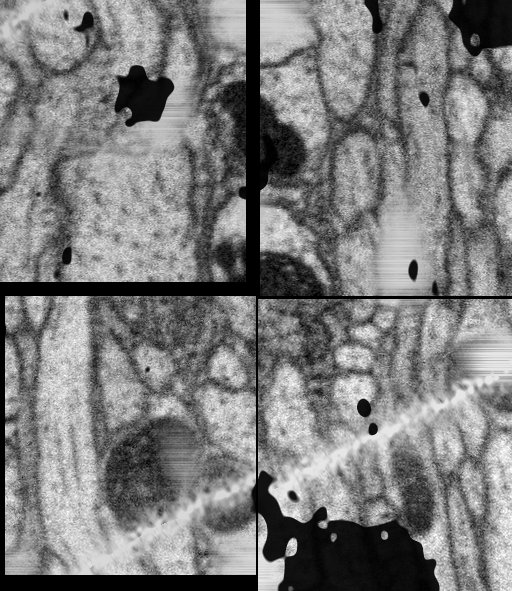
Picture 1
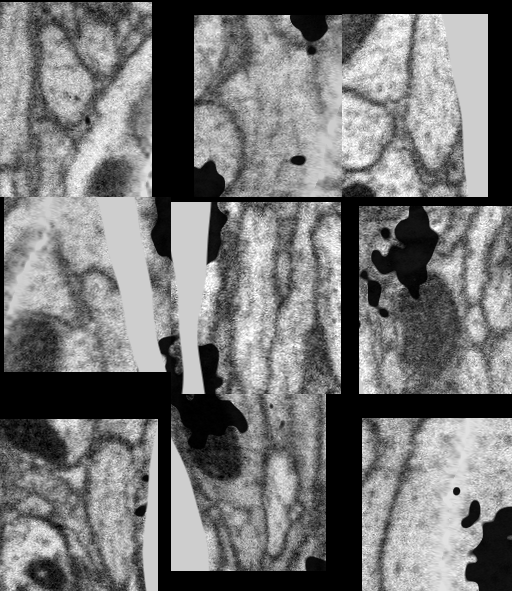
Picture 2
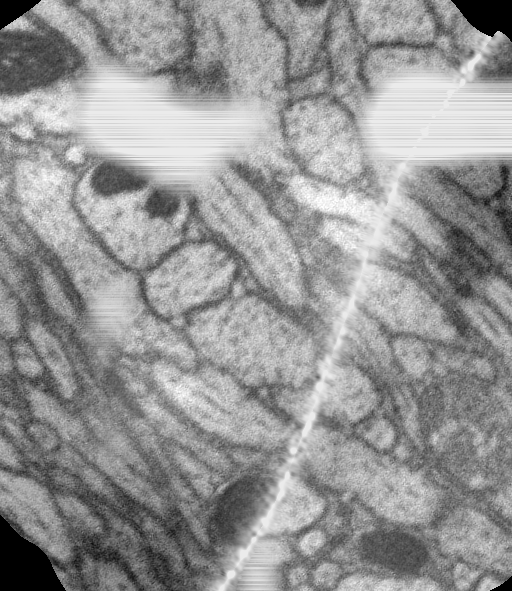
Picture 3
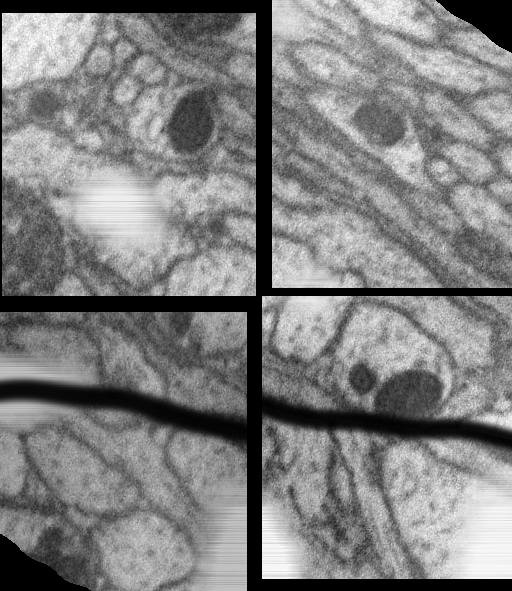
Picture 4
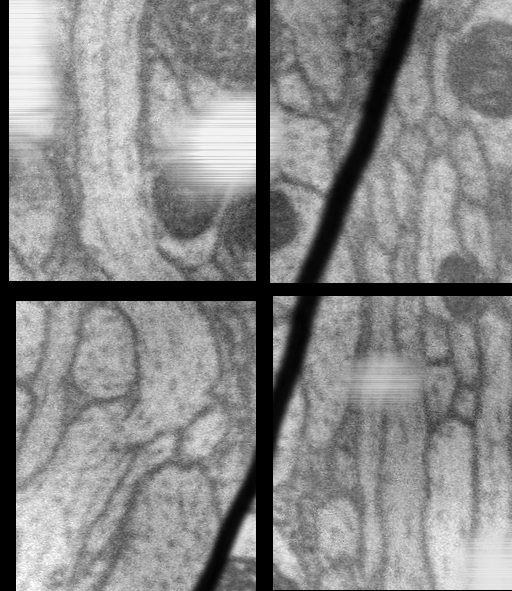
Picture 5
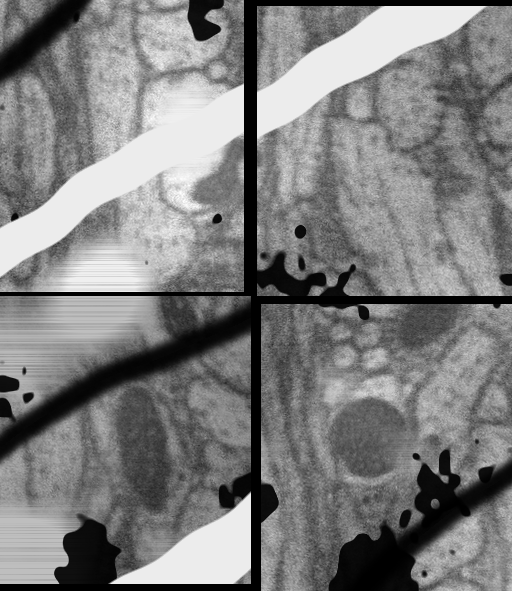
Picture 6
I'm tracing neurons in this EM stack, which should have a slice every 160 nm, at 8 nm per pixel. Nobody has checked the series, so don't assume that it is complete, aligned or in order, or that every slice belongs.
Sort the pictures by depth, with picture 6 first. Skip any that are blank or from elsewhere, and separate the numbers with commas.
6, 3, 4, 5, 1, 2

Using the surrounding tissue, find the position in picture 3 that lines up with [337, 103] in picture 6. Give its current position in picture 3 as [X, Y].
[254, 185]

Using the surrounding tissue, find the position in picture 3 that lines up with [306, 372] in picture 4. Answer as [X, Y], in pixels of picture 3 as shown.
[226, 229]

